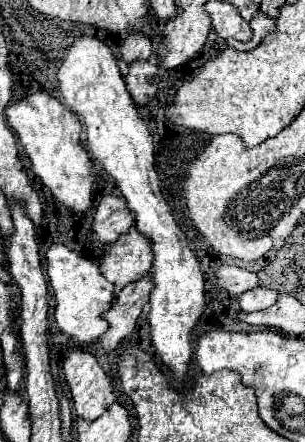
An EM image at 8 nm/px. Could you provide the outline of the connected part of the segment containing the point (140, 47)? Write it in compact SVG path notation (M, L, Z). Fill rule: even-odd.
M129 34L123 40L123 48L121 48L121 56L125 60L125 64L137 62L137 60L149 60L153 52L151 46L151 38L145 34Z

